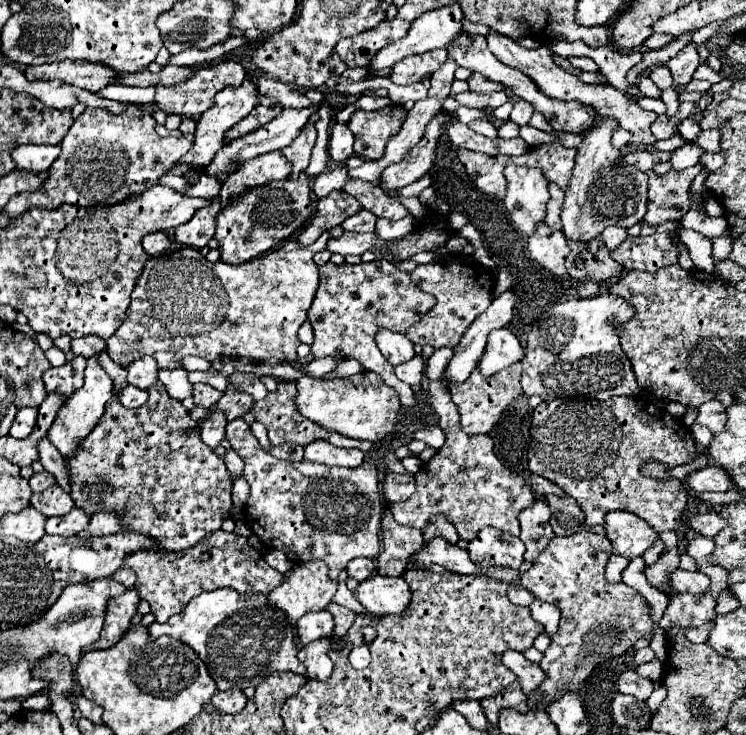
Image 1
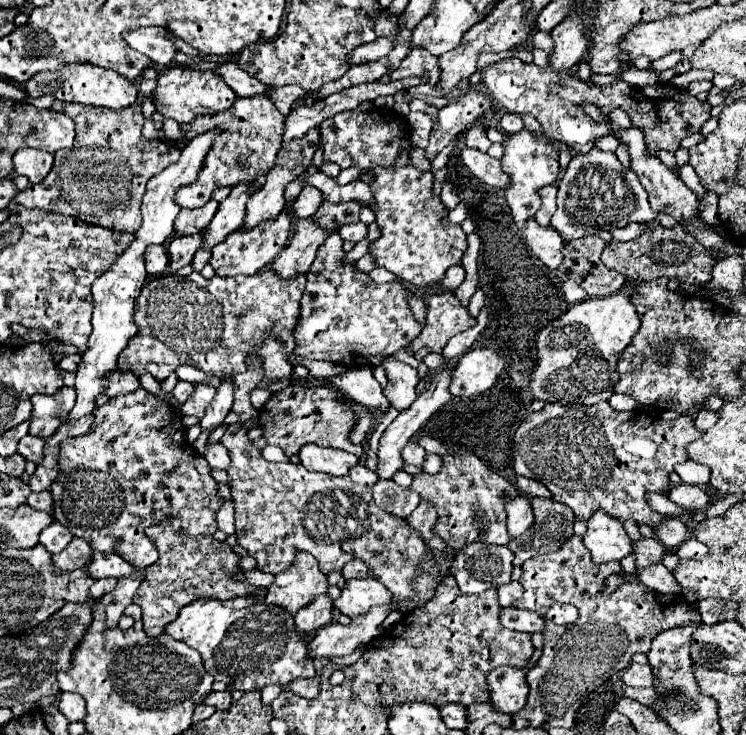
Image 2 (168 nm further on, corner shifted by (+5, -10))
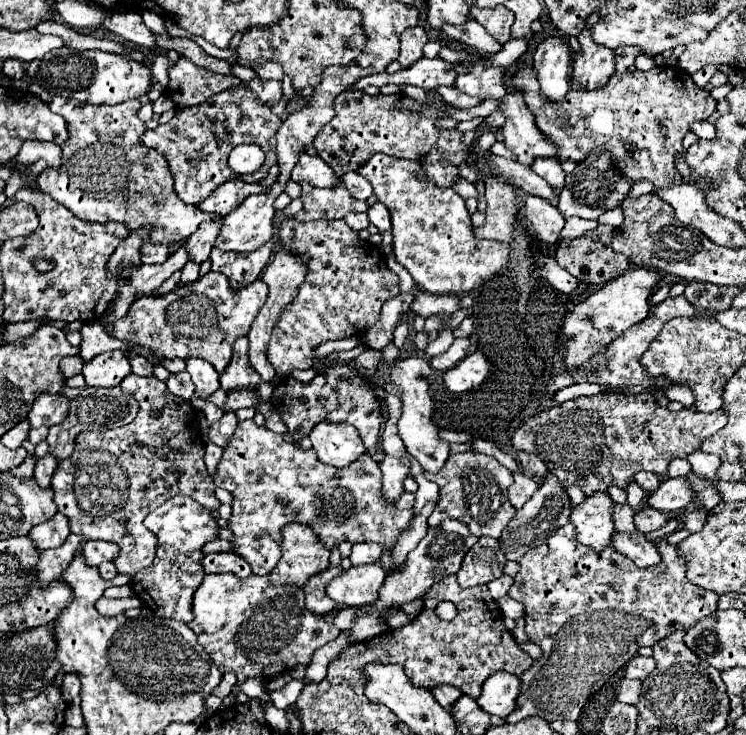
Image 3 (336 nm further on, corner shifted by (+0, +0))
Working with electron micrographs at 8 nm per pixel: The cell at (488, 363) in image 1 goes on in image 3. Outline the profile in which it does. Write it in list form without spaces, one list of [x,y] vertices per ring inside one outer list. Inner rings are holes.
[[[471,353],[443,375],[443,383],[451,393],[465,393],[481,385],[489,375],[489,363],[483,353]]]

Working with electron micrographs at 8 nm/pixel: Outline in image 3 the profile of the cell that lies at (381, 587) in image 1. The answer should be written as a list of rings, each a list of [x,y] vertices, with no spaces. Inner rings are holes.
[[[379,563],[357,565],[325,585],[327,595],[341,607],[359,607],[375,601],[387,573]]]

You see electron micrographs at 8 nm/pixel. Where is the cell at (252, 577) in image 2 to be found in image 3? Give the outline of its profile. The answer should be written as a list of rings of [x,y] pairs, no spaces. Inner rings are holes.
[[[211,553],[201,559],[205,573],[235,573],[239,577],[249,577],[251,567],[243,557],[235,557],[233,553]]]

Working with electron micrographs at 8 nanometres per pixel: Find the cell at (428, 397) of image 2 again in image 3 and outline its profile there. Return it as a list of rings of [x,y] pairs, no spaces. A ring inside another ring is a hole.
[[[387,457],[381,461],[381,471],[383,471],[383,497],[389,503],[395,503],[403,495],[403,479],[407,477],[407,461]]]

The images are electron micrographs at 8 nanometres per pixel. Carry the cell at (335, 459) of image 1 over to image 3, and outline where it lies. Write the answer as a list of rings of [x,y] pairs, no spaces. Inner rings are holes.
[[[319,423],[311,431],[311,441],[319,461],[333,467],[347,467],[365,453],[359,431],[349,423]]]

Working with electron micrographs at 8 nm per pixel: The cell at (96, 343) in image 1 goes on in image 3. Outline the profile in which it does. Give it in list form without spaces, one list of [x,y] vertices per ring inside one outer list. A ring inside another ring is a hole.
[[[75,355],[75,357],[65,357],[63,361],[61,361],[61,365],[59,365],[59,369],[61,369],[61,373],[63,373],[63,377],[65,379],[69,379],[69,377],[73,377],[73,375],[79,375],[79,369],[83,367],[83,359],[79,357],[79,355]]]

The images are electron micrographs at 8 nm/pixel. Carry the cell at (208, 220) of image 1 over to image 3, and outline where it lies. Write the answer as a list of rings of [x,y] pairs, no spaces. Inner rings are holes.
[[[179,247],[165,263],[147,265],[142,264],[131,273],[131,285],[137,289],[139,295],[151,295],[165,279],[169,279],[175,271],[183,269],[187,263],[187,251]]]

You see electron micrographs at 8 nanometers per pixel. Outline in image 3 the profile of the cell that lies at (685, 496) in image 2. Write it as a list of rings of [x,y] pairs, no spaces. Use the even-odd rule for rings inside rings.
[[[675,477],[675,479],[663,479],[661,485],[647,497],[647,507],[663,511],[663,513],[673,513],[677,509],[683,509],[687,503],[691,503],[691,491],[687,489],[687,479],[685,477]]]

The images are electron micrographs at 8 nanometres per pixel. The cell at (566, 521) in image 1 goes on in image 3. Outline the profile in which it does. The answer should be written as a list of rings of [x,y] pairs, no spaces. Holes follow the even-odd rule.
[[[549,473],[543,479],[543,483],[539,485],[539,489],[535,491],[535,495],[531,497],[531,501],[527,501],[527,505],[523,505],[523,509],[519,509],[515,513],[515,517],[503,529],[499,543],[501,543],[505,557],[509,561],[517,561],[519,557],[523,557],[531,547],[545,541],[547,535],[555,533],[555,529],[569,523],[569,513],[571,513],[571,499],[569,499],[565,487],[559,483],[559,479],[553,473]]]

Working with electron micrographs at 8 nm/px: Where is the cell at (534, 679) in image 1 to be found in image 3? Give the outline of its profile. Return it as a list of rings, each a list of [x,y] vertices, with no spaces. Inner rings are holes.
[[[493,673],[483,683],[483,691],[477,703],[485,713],[505,719],[511,713],[511,709],[515,709],[517,695],[519,695],[519,677],[511,673]]]

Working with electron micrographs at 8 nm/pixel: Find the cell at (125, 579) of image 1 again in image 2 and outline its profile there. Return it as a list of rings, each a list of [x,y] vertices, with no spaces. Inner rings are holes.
[[[114,577],[98,579],[98,581],[90,587],[90,597],[92,597],[92,599],[100,599],[104,593],[114,591],[114,589],[116,589],[116,583],[118,583],[118,579],[114,579]]]

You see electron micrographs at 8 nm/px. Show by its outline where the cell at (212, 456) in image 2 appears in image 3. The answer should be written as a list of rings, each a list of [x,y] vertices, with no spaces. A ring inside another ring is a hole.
[[[225,413],[215,425],[211,425],[211,429],[209,429],[209,439],[211,439],[215,445],[225,447],[227,441],[231,439],[231,435],[233,435],[237,423],[239,423],[239,419],[237,419],[235,413]]]

